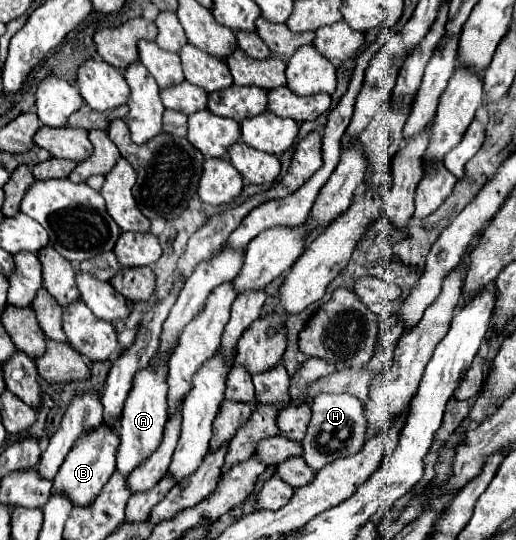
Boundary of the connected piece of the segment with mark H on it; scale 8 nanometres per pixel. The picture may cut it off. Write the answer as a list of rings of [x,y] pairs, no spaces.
[[[320,393],[312,399],[312,421],[308,425],[306,437],[302,441],[304,445],[304,461],[310,469],[320,471],[324,465],[328,465],[334,457],[348,457],[362,451],[366,443],[366,429],[368,421],[364,415],[362,401],[350,393]]]

